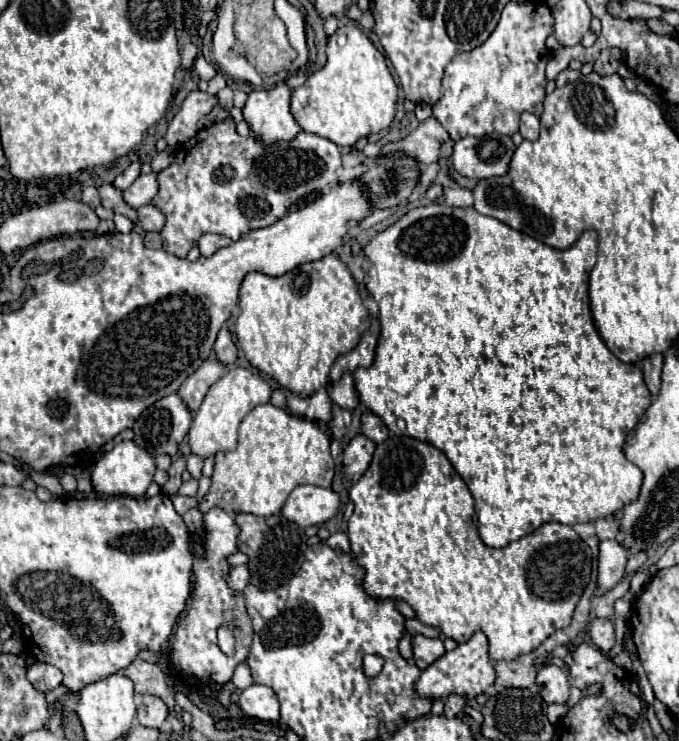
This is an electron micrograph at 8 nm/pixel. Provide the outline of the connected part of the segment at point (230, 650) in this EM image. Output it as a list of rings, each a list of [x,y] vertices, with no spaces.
[[[219,629],[217,635],[219,635],[219,649],[221,649],[225,655],[233,655],[233,653],[235,653],[235,635],[233,635],[233,631]]]

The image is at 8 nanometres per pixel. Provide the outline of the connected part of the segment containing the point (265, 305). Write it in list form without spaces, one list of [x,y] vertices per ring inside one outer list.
[[[333,253],[319,261],[303,263],[279,277],[269,277],[257,271],[249,273],[239,289],[239,307],[241,315],[235,323],[235,335],[245,357],[255,369],[273,377],[281,387],[297,395],[311,395],[329,383],[329,369],[333,361],[359,343],[361,335],[369,329],[371,319],[351,271]]]

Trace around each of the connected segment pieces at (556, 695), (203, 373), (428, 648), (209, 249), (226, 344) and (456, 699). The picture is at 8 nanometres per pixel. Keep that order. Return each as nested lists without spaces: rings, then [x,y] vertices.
[[[547,665],[539,669],[537,687],[539,687],[539,695],[547,703],[567,703],[569,699],[567,673],[557,665]]]
[[[207,359],[191,377],[187,377],[187,381],[183,381],[177,395],[183,399],[183,403],[187,405],[189,411],[197,411],[205,393],[209,391],[209,387],[217,379],[221,379],[223,373],[225,373],[225,367],[219,361]]]
[[[423,635],[413,637],[413,659],[419,669],[427,669],[445,653],[441,639],[429,639]]]
[[[207,233],[207,235],[203,235],[201,239],[199,239],[199,249],[201,249],[201,255],[203,257],[211,257],[217,249],[221,249],[221,247],[227,247],[231,243],[231,239],[227,239],[227,237],[223,237],[223,235],[213,235],[213,233]]]
[[[223,327],[217,335],[217,341],[215,341],[215,353],[217,353],[217,359],[225,365],[231,365],[237,361],[237,347],[231,339],[231,333]]]
[[[449,695],[445,699],[445,715],[451,717],[451,715],[459,715],[463,713],[463,707],[467,705],[467,699],[461,697],[461,695]]]

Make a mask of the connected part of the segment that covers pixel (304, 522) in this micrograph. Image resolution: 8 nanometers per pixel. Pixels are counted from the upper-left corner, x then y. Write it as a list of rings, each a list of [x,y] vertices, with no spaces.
[[[299,485],[291,491],[281,513],[293,523],[299,523],[299,527],[309,527],[323,525],[333,515],[337,515],[339,507],[341,499],[339,493],[335,493],[333,489],[317,485]]]

